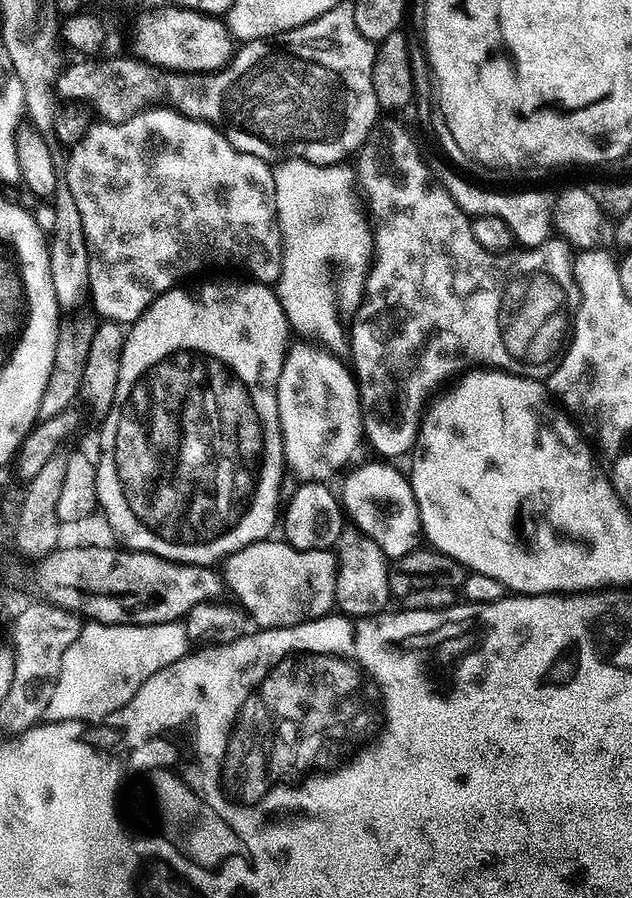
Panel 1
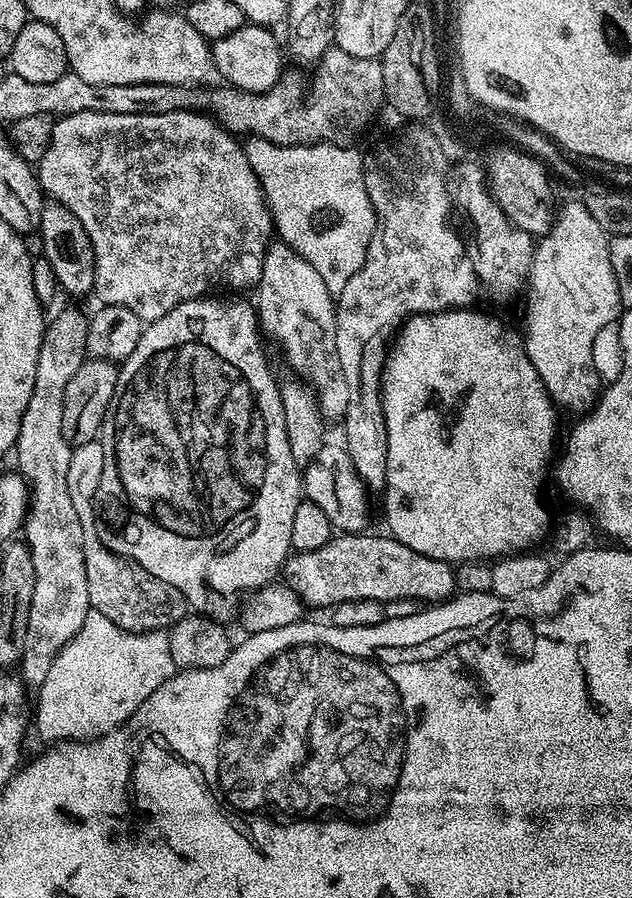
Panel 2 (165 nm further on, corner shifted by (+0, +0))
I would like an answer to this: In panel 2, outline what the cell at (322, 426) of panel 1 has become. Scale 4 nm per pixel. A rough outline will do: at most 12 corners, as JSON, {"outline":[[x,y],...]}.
{"outline":[[272,242],[258,284],[272,328],[325,421],[350,402],[318,270]]}

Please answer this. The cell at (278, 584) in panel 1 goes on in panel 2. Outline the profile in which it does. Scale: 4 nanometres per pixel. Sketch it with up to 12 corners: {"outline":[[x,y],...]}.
{"outline":[[336,534],[284,561],[309,609],[443,602],[453,565],[391,535]]}

